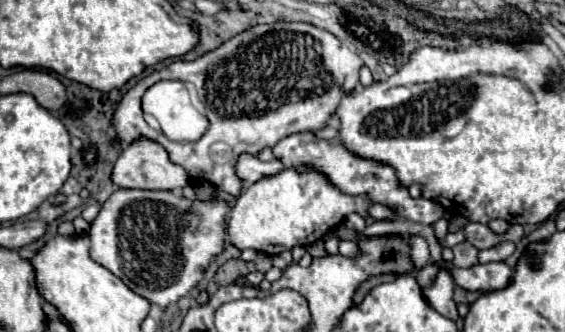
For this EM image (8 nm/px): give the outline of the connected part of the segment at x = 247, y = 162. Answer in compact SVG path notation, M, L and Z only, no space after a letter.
M241 154L237 158L237 164L233 166L237 176L245 182L245 184L253 184L265 176L273 176L277 172L283 170L283 164L275 158L271 162L263 162L257 156L249 156L249 154Z

